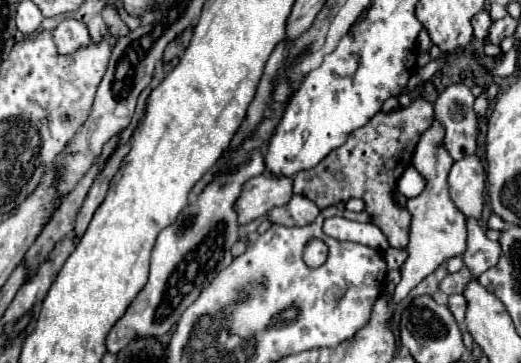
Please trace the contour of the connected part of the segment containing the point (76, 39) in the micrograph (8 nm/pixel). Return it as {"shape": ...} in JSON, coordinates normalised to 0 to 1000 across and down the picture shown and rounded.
{"shape":[[[121,52],[102,85],[102,107],[106,107],[113,152],[136,152],[148,135],[171,129],[175,118],[167,74],[148,52]]]}

